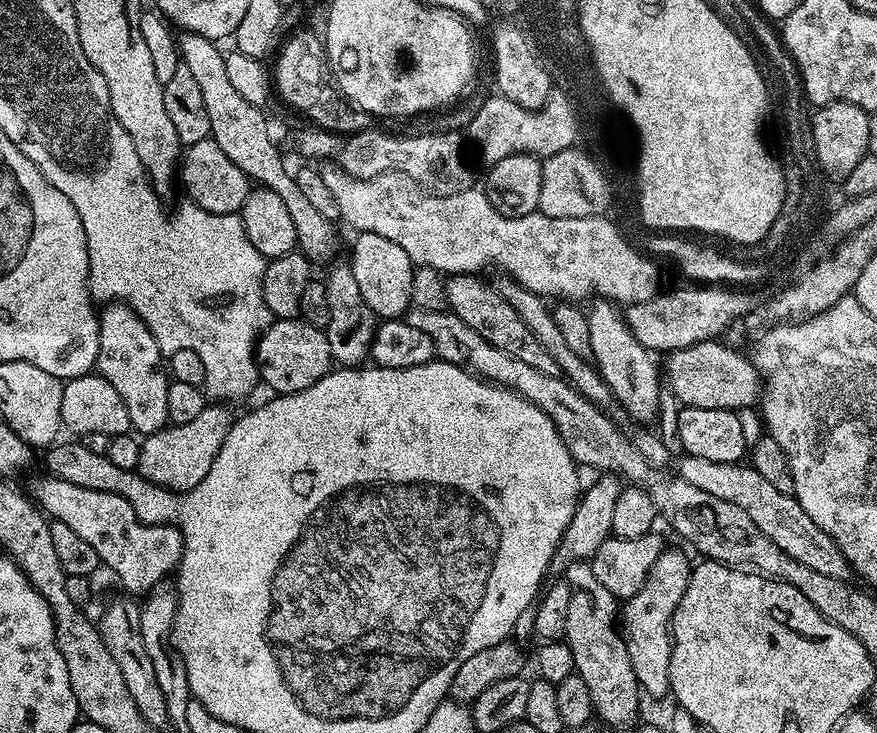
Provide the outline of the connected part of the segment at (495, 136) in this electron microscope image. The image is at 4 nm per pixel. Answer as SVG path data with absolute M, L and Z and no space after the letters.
M493 94L473 114L472 121L468 124L468 132L472 135L473 142L480 147L480 156L488 166L502 162L502 158L510 158L523 152L537 158L553 156L573 147L577 143L576 135L582 132L582 124L573 121L572 112L569 112L570 106L564 94L553 95L539 110L523 108L518 106L518 102L510 102L510 98Z

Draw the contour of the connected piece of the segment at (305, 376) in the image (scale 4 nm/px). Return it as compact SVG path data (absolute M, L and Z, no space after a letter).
M273 319L268 329L256 342L256 370L261 381L264 380L276 394L301 392L314 382L318 382L333 371L334 361L330 342L325 329L310 326L302 319L278 320Z

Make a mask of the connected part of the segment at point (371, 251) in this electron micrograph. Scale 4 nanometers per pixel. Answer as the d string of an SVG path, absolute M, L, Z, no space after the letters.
M361 232L352 244L352 273L358 281L358 290L362 290L362 298L366 298L366 306L380 320L395 320L403 317L412 303L412 273L414 265L410 254L398 246L398 242L390 242L390 238L382 238L382 234Z

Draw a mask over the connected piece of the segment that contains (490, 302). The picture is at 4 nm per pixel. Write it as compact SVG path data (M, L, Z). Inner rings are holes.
M452 274L445 279L444 285L451 312L462 318L462 322L466 322L470 330L478 330L478 334L482 334L486 342L498 346L498 350L506 350L506 354L511 354L513 358L518 358L518 362L526 362L534 366L534 370L542 370L542 374L561 375L558 362L554 362L554 358L550 358L542 342L538 342L538 338L534 338L530 330L526 330L526 322L518 318L514 306L510 306L510 302L506 302L506 298L502 298L502 294L496 291L491 283L487 284L480 279L484 278L476 274Z

